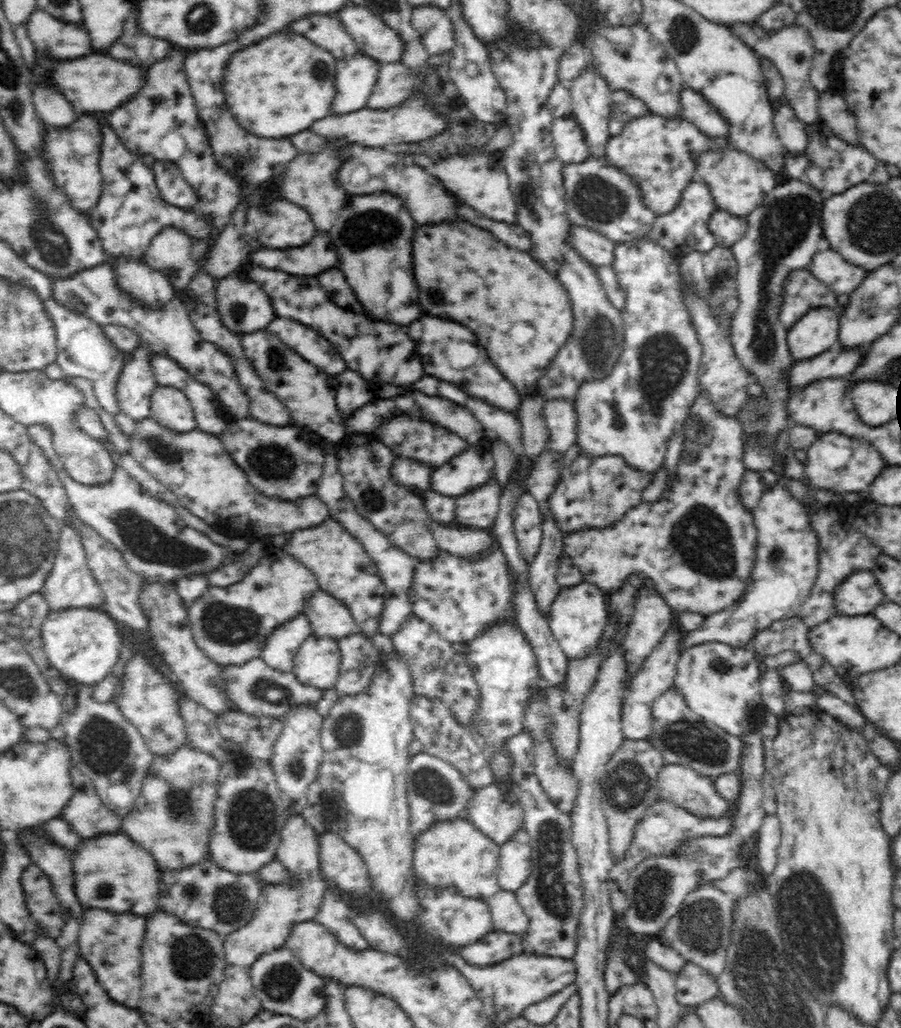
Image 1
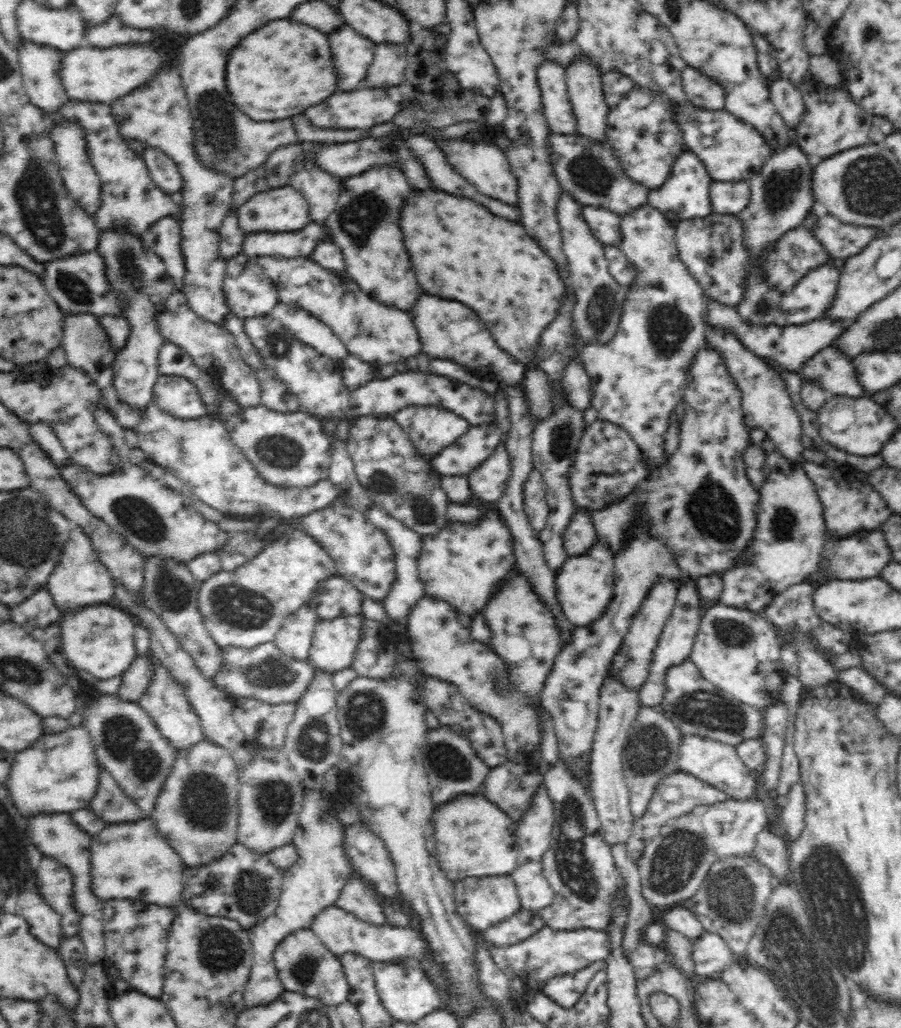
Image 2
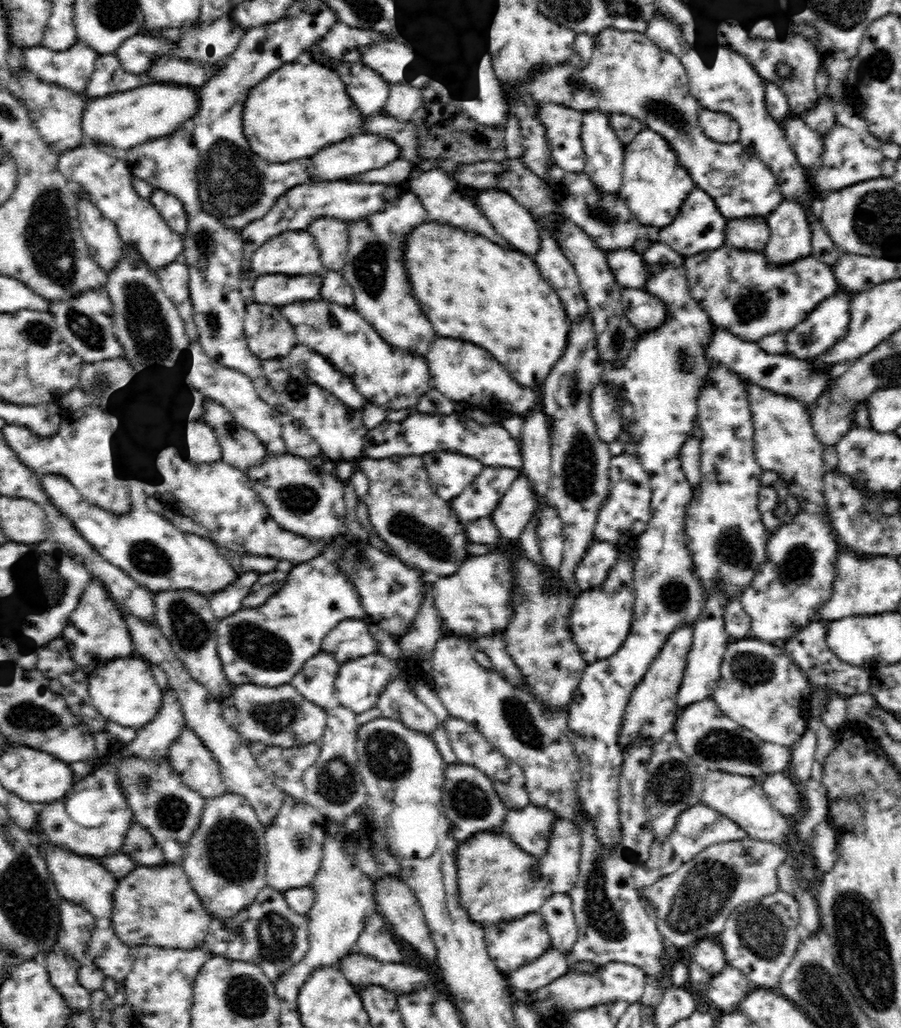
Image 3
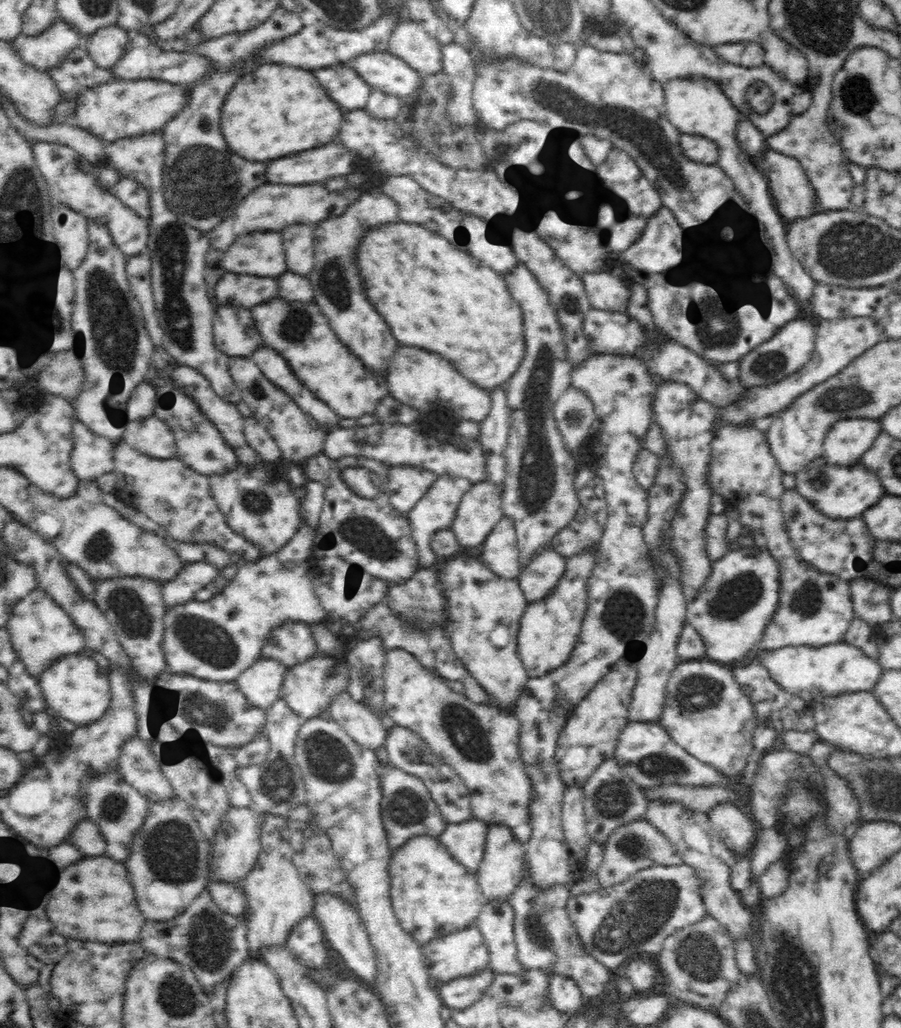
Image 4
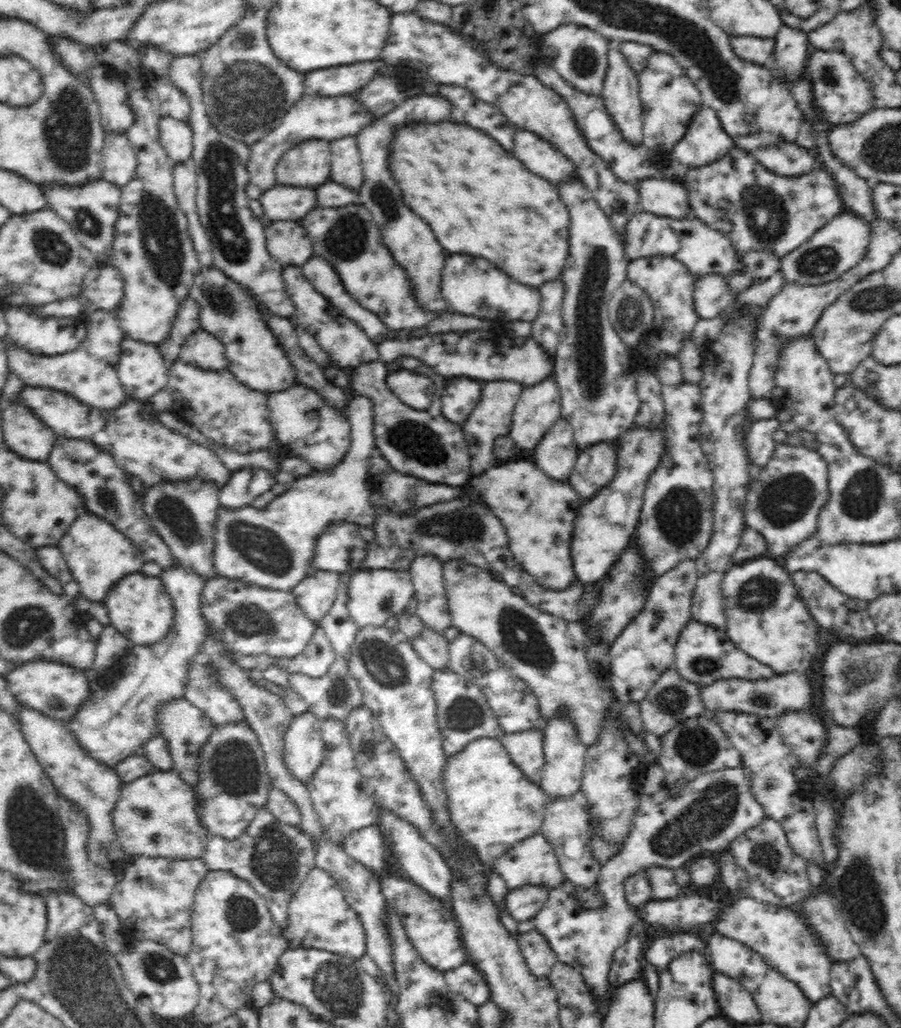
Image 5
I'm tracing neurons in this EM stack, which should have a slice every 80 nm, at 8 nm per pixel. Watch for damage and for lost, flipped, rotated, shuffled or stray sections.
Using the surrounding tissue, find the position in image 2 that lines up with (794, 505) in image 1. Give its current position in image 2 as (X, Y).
(801, 469)

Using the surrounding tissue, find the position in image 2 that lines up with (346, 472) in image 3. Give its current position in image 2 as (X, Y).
(329, 431)

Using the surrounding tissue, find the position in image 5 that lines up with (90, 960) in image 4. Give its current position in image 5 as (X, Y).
(155, 874)

